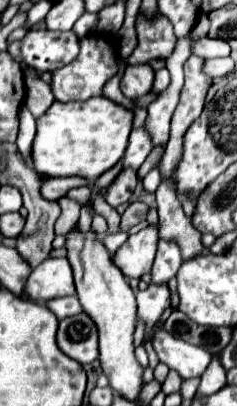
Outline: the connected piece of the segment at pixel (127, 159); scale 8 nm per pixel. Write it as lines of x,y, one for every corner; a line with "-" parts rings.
145,126
141,128
135,128
129,136
129,146
127,146
127,152
123,156
123,162
121,162
121,170
135,170
139,172
141,164
145,162
145,158
149,156
149,152
153,150
153,142
151,142
151,134

